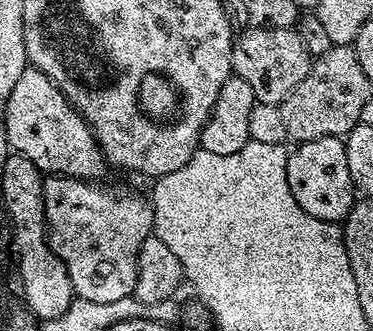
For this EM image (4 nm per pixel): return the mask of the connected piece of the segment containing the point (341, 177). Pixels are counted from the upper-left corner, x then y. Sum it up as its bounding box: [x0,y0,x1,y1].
[286,136,356,221]

